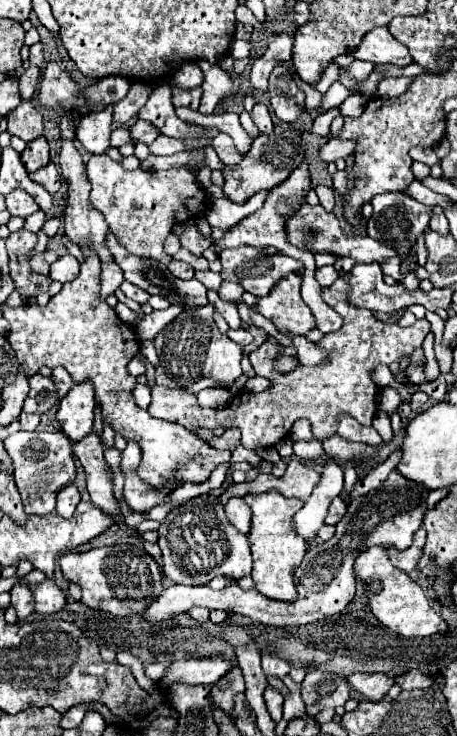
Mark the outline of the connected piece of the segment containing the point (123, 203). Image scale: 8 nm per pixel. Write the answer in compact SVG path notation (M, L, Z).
M93 155L87 163L91 181L91 205L105 215L109 229L129 253L151 257L169 263L171 257L163 251L163 241L175 223L197 219L207 207L207 193L195 181L195 171L189 167L173 167L167 171L127 171L107 155Z

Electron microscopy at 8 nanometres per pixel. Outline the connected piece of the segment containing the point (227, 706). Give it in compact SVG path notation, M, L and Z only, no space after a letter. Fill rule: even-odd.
M233 667L225 677L221 677L213 689L211 689L211 699L213 703L223 709L223 711L231 711L233 709L233 697L245 689L243 683L243 673L239 667Z

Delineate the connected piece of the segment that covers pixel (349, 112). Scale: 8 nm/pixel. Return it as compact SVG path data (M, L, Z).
M351 95L351 97L347 97L347 99L341 103L339 109L341 109L341 115L343 115L343 117L359 117L359 115L363 113L365 105L367 105L367 99L365 99L365 97Z

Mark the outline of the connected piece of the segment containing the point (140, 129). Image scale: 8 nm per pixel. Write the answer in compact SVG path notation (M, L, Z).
M137 119L135 125L131 127L131 139L133 139L133 143L151 145L157 135L159 135L159 131L153 125L145 125L145 121L141 121L141 119Z

